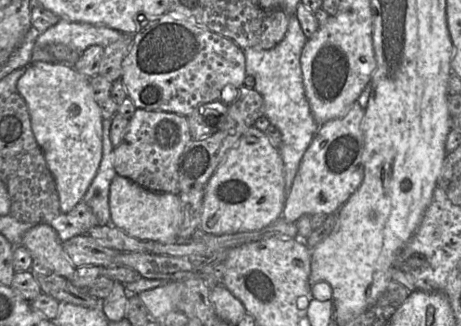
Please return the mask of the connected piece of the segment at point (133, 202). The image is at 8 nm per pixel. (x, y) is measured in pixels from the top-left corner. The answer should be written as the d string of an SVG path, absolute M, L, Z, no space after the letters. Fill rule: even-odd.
M116 174L110 185L109 209L111 225L141 241L175 243L178 238L179 195L153 192Z

